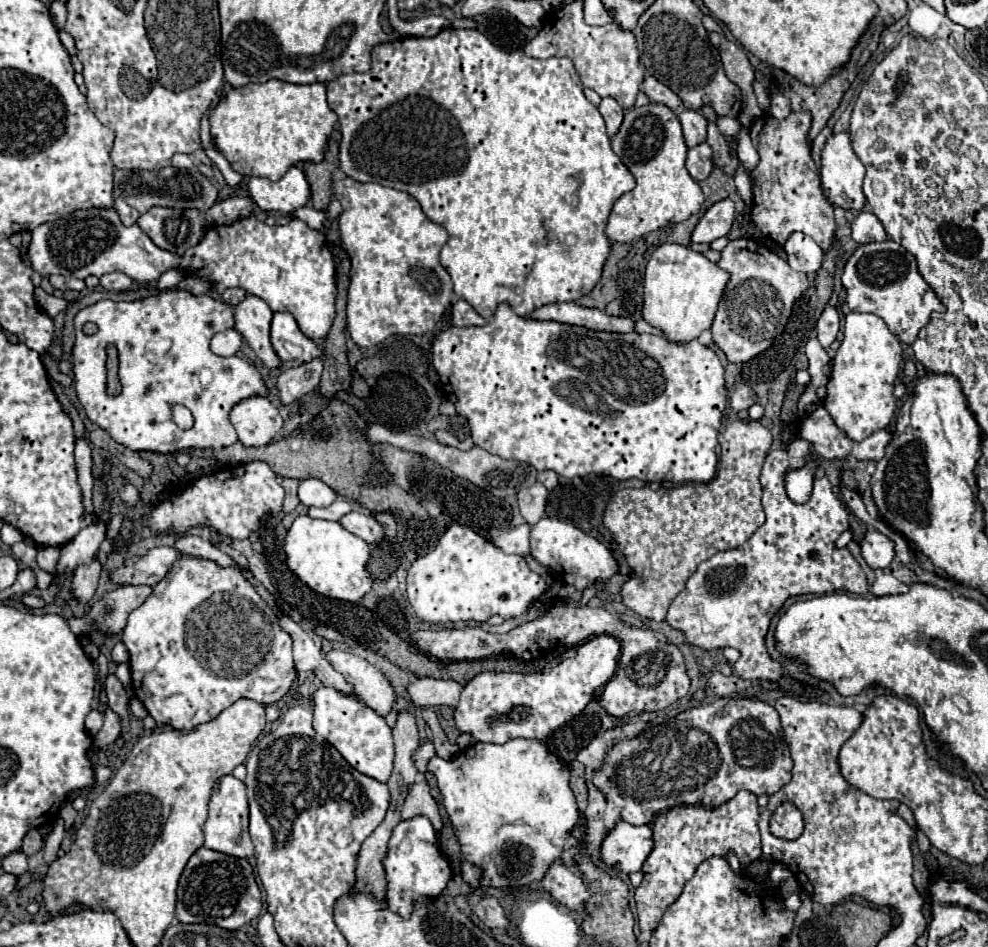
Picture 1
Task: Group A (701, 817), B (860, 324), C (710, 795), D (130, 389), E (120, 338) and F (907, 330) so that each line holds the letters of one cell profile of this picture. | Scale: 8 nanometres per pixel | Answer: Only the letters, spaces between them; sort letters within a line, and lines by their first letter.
A
B
C
D E
F

